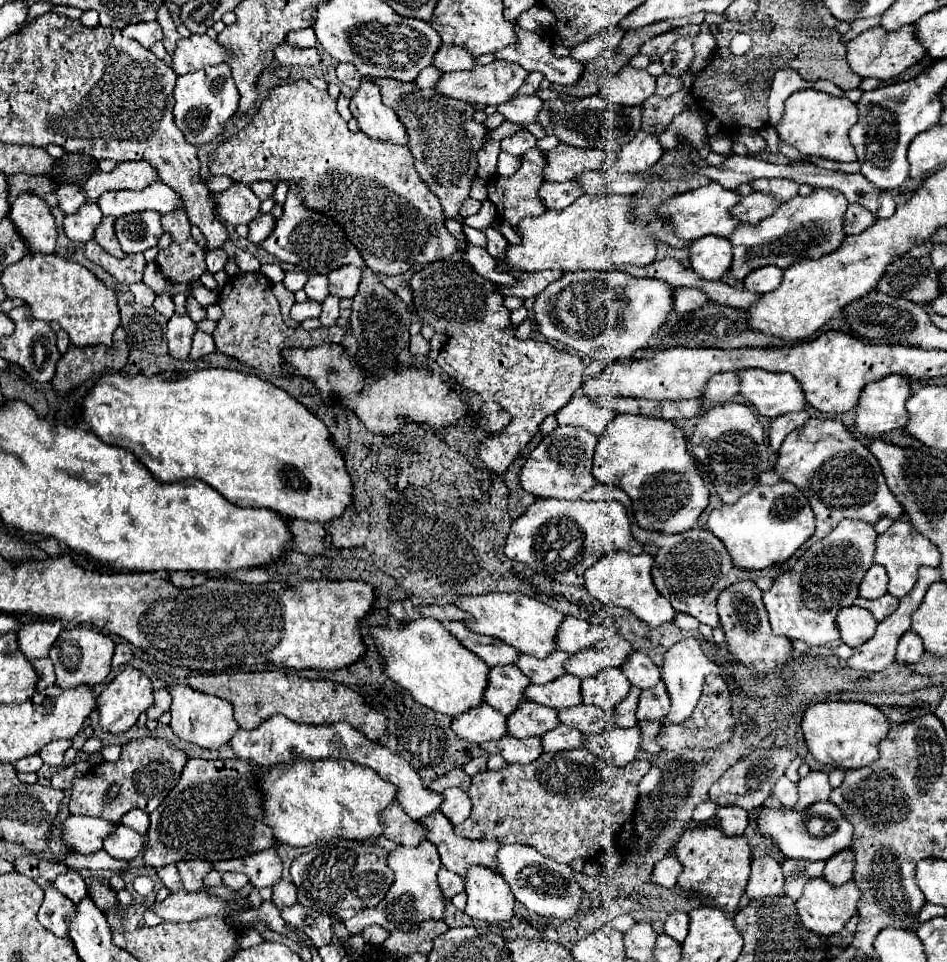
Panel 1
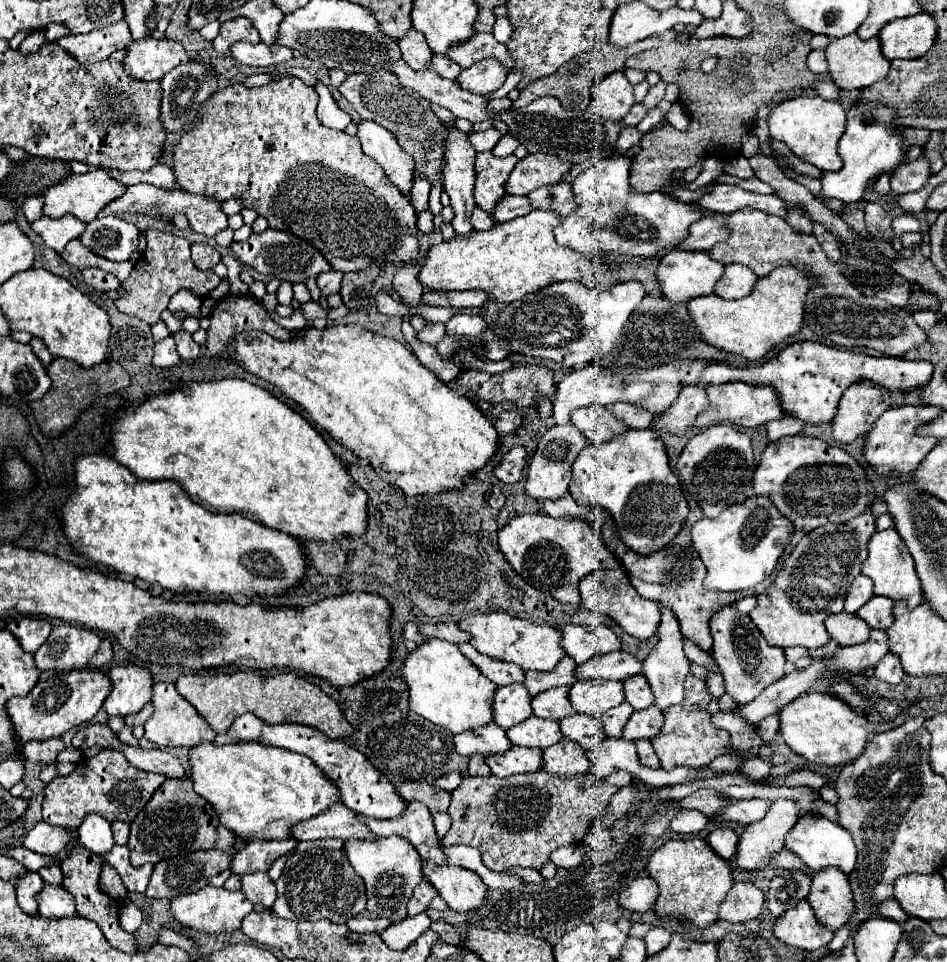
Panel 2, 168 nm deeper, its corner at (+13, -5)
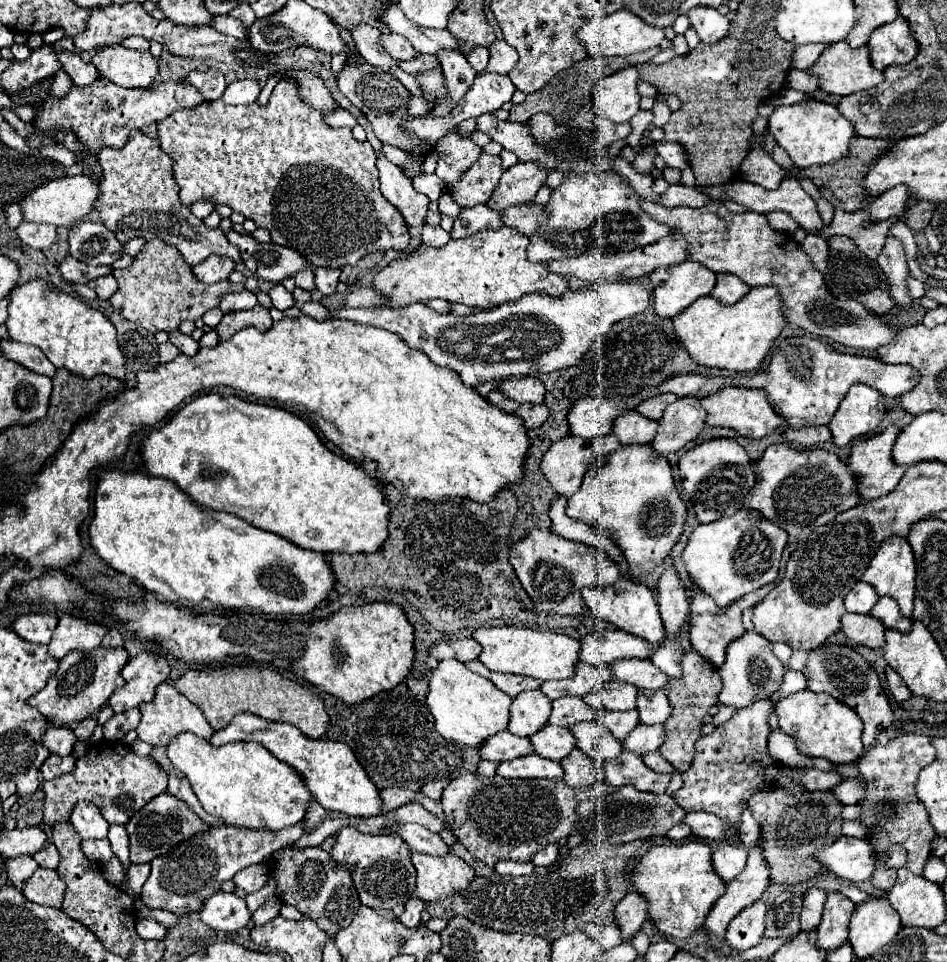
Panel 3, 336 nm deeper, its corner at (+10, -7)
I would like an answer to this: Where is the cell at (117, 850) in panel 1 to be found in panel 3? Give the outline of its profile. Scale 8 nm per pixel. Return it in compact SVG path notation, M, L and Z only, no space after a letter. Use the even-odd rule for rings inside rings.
M79 802L73 808L71 814L71 824L77 830L77 834L83 840L99 840L99 838L107 838L107 820L101 816L99 808L95 808L95 804L91 802Z

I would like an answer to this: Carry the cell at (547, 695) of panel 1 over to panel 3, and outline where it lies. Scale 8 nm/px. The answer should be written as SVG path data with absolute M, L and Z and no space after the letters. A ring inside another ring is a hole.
M563 696L553 702L553 712L549 716L549 724L555 726L571 726L581 720L593 720L597 718L597 710L589 708L581 698L577 696Z

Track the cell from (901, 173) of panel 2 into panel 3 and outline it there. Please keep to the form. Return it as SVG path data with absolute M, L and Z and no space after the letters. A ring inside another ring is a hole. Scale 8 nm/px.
M899 184L887 192L883 192L877 200L869 204L871 218L873 220L887 220L889 216L899 216L905 208L905 202L909 198L909 188L905 184Z

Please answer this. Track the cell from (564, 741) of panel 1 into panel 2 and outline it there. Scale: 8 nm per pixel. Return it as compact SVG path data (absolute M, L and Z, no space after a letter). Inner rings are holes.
M562 738L556 746L544 750L544 770L556 774L558 778L572 778L576 774L586 774L590 768L584 750L572 740Z

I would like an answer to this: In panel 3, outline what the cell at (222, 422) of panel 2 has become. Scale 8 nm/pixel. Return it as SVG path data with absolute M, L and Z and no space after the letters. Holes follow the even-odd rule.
M211 392L211 394L203 394L195 400L191 400L189 404L185 404L167 424L163 424L161 428L157 430L151 430L143 444L141 444L141 458L143 458L143 466L147 470L147 474L155 476L155 478L167 478L167 480L173 480L183 492L187 492L197 504L205 506L205 508L211 508L211 510L223 510L223 512L229 512L229 514L235 514L239 518L243 518L245 522L261 528L261 530L267 530L267 532L273 532L273 534L279 534L287 540L291 540L293 544L301 546L301 548L307 548L307 550L315 550L315 552L323 552L323 554L329 554L329 552L377 552L383 544L383 540L387 538L387 516L389 516L389 504L385 500L385 494L383 494L383 486L375 480L375 478L369 478L363 468L359 468L357 464L349 462L349 460L343 460L341 456L333 454L319 438L317 434L311 430L311 426L301 420L299 416L283 410L283 408L275 408L275 406L265 406L265 404L255 404L255 402L249 402L249 400L243 400L241 396L237 394L229 394L229 396L221 396L217 392Z

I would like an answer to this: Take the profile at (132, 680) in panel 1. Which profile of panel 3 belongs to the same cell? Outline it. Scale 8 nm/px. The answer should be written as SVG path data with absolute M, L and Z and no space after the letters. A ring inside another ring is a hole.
M143 652L135 658L129 658L121 670L121 676L127 684L119 688L119 692L115 692L109 700L109 706L115 712L125 712L139 706L141 702L151 702L155 688L169 676L169 662L161 656Z

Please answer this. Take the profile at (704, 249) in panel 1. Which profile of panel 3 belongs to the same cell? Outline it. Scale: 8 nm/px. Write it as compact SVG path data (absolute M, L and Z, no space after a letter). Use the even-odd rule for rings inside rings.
M685 260L681 264L673 264L673 266L661 266L655 272L651 272L649 278L653 284L653 308L663 318L673 318L679 312L683 312L685 308L689 308L695 300L709 296L717 282L715 272L711 272L709 268L705 268L703 264L699 264L695 260Z

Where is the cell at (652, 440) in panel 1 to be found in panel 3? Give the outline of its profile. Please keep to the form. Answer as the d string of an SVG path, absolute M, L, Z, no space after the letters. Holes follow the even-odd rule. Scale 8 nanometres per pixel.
M631 444L611 452L597 468L587 468L581 488L569 498L567 514L595 524L623 550L629 576L653 572L671 552L683 532L687 506L675 486L671 464L651 444Z

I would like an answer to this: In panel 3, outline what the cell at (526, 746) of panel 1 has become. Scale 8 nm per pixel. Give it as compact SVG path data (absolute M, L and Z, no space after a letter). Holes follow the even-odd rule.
M537 754L521 756L497 766L501 778L561 778L563 768L555 760L541 758Z

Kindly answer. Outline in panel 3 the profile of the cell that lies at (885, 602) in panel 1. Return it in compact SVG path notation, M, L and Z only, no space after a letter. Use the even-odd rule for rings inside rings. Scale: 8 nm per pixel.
M883 596L877 600L875 608L869 612L871 616L875 616L879 622L883 622L885 628L895 628L901 632L909 632L911 630L911 618L905 618L899 612L899 606L895 604L895 600L891 596Z

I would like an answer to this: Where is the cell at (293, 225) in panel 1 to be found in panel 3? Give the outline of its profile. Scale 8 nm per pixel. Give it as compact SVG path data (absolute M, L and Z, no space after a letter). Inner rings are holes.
M235 230L227 234L227 240L239 248L245 266L263 280L283 282L287 278L293 278L297 272L309 268L309 262L293 248L273 242L261 244L253 236L241 236Z

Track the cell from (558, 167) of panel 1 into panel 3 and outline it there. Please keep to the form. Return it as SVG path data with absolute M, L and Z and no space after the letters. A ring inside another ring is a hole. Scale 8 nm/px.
M519 162L503 172L499 186L495 188L487 206L495 210L505 210L519 202L531 202L537 190L545 186L547 176L549 176L547 168L541 168L539 164L531 162Z

